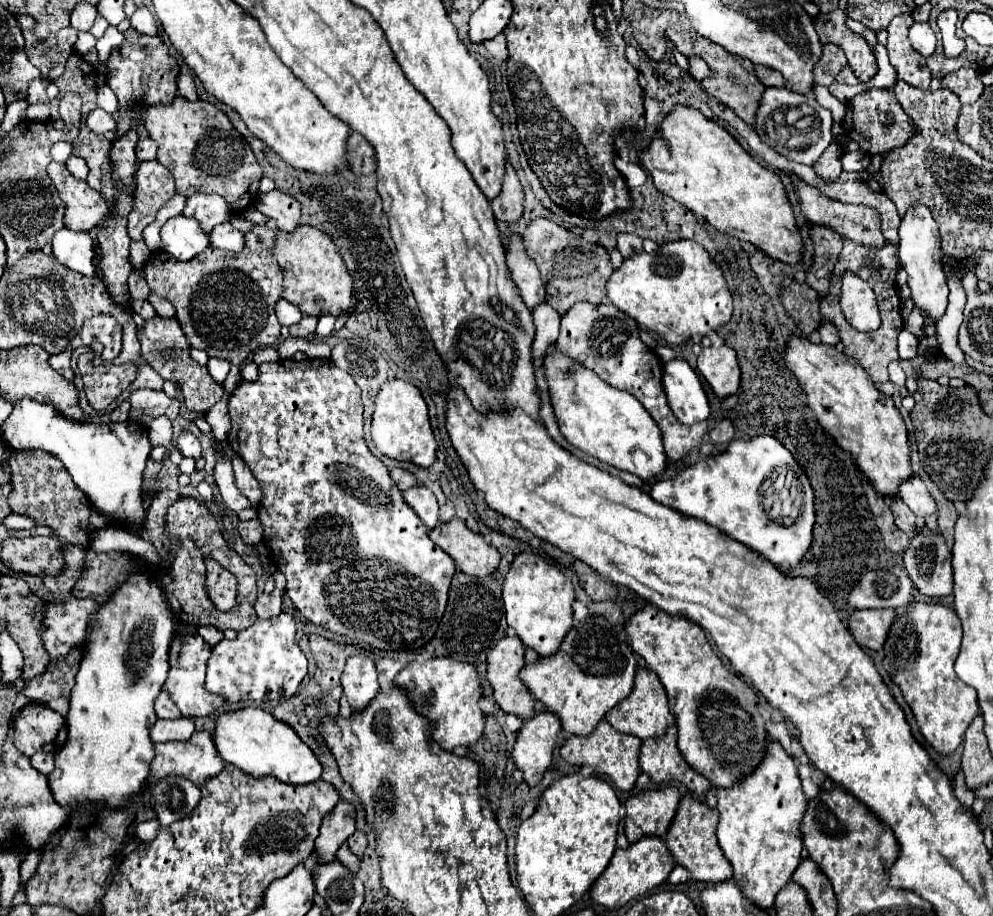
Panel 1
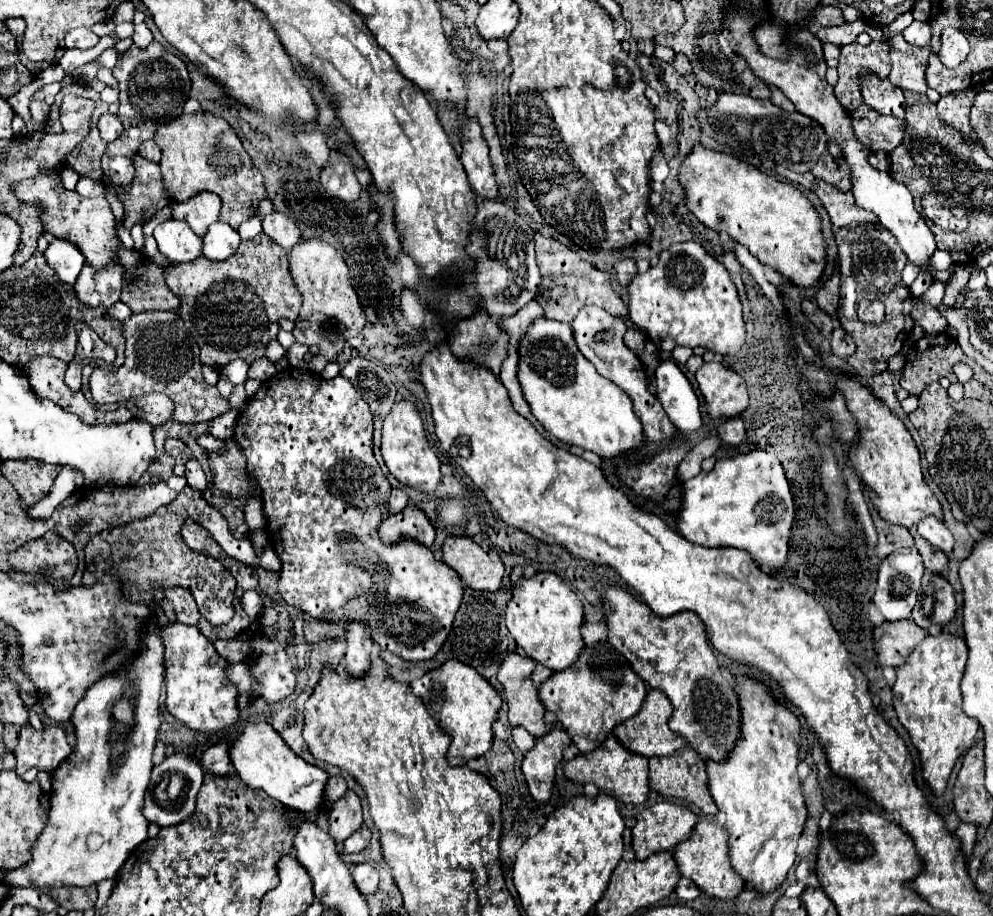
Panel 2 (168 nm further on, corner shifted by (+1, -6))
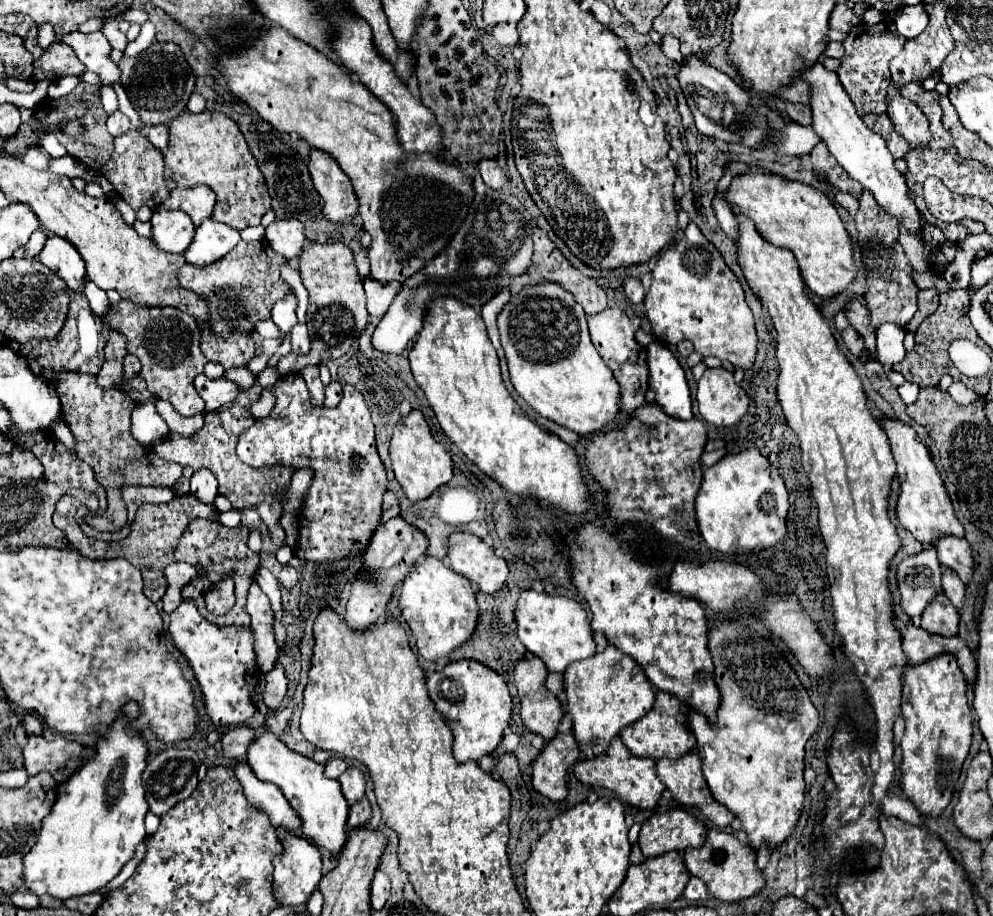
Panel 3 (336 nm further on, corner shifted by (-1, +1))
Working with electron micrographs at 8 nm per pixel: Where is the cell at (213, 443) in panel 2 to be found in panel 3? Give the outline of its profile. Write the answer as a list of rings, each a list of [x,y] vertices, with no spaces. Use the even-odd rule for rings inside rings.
[[[163,399],[157,401],[157,411],[165,419],[165,423],[169,425],[169,431],[173,431],[173,433],[177,433],[181,437],[193,437],[203,427],[203,415],[197,415],[197,417],[181,417],[173,409],[171,403],[163,401]]]

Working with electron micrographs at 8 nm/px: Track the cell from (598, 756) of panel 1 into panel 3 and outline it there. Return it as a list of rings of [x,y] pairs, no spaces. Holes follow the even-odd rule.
[[[615,737],[609,745],[609,749],[603,755],[597,755],[593,759],[585,759],[575,763],[573,767],[575,777],[581,783],[589,783],[589,785],[599,785],[605,789],[611,789],[619,795],[621,801],[633,805],[633,807],[641,807],[641,809],[653,809],[665,789],[665,785],[659,781],[657,773],[655,773],[655,761],[651,761],[651,757],[635,757],[619,737]]]

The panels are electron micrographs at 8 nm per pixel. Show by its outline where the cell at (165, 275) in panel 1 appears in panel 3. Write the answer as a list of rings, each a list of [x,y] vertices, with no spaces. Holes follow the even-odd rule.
[[[241,241],[233,251],[229,251],[223,259],[197,267],[191,263],[185,263],[179,273],[179,285],[195,291],[197,295],[205,295],[209,315],[211,315],[211,333],[219,339],[227,339],[231,333],[251,335],[255,331],[255,323],[265,321],[271,317],[271,307],[275,301],[285,299],[293,289],[283,281],[281,267],[287,263],[287,259],[271,249],[265,241],[247,243]]]

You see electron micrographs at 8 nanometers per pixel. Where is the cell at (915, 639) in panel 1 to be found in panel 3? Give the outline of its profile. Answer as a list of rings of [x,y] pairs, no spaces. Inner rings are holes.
[[[941,653],[903,673],[905,735],[903,749],[903,791],[925,815],[939,815],[953,795],[953,787],[967,759],[973,719],[967,699],[967,681],[953,653]]]

